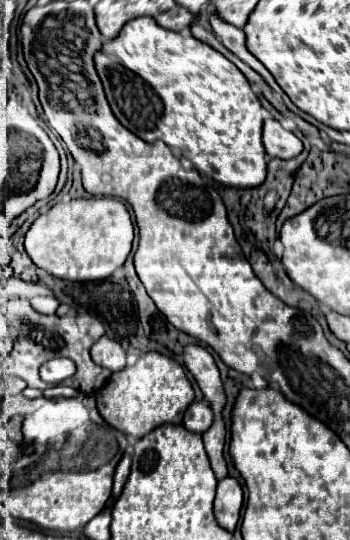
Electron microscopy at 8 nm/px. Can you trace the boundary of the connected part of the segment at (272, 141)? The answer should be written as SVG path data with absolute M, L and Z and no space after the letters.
M276 119L264 121L264 149L270 157L292 159L302 153L302 141L286 131Z

